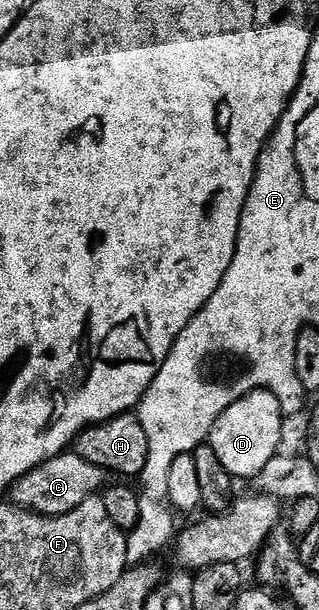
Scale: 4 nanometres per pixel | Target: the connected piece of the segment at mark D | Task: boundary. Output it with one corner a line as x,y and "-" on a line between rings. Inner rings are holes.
254,390
240,400
236,400
236,404
228,407
214,421
214,427
210,430
208,447
234,480
239,480
239,478
257,479
264,464
268,464
268,460
272,460
279,453
278,445
282,442
282,418
284,419
284,411
282,405
278,403
277,396
267,390

